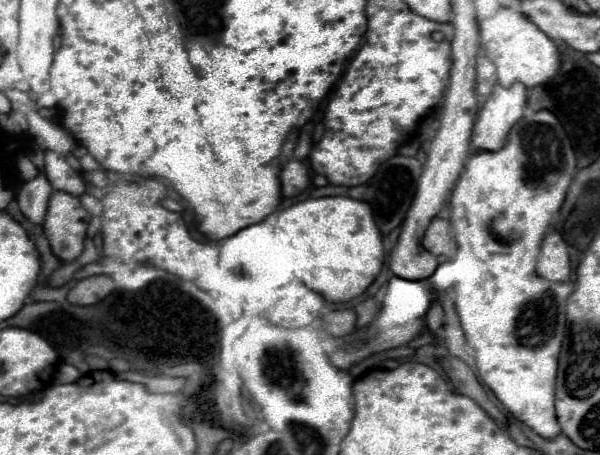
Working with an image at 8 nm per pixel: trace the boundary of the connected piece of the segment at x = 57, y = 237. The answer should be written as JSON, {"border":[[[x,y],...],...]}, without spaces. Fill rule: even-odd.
{"border":[[[53,192],[43,228],[51,252],[61,262],[73,262],[83,252],[87,222],[89,212],[79,204],[77,196]]]}

